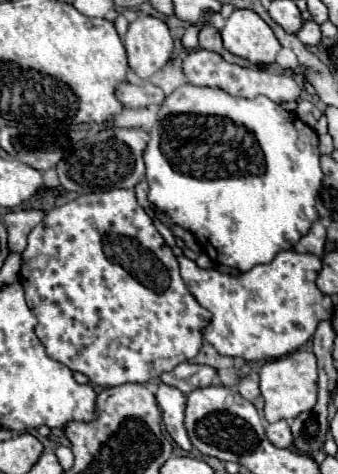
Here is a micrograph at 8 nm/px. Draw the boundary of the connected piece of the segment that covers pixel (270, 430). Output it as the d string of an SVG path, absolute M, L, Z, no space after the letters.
M280 419L276 423L268 423L266 425L266 435L280 449L286 449L286 447L292 445L292 431L290 431L288 421L284 421L284 419Z

